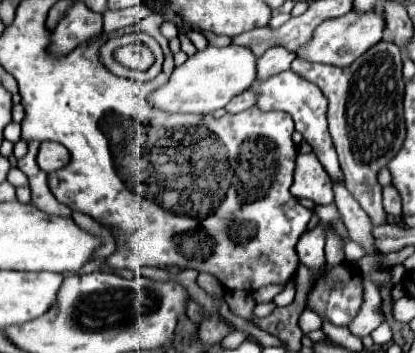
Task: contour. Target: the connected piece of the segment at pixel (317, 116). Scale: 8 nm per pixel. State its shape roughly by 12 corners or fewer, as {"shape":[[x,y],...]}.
{"shape":[[295,71],[249,87],[261,111],[285,111],[331,179],[343,179],[327,99]]}

